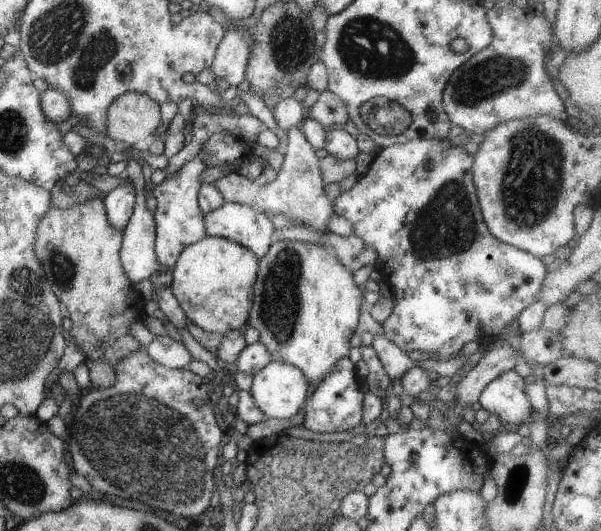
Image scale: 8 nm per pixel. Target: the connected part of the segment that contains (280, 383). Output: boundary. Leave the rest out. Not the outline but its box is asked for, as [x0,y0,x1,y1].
[249,361,310,419]

